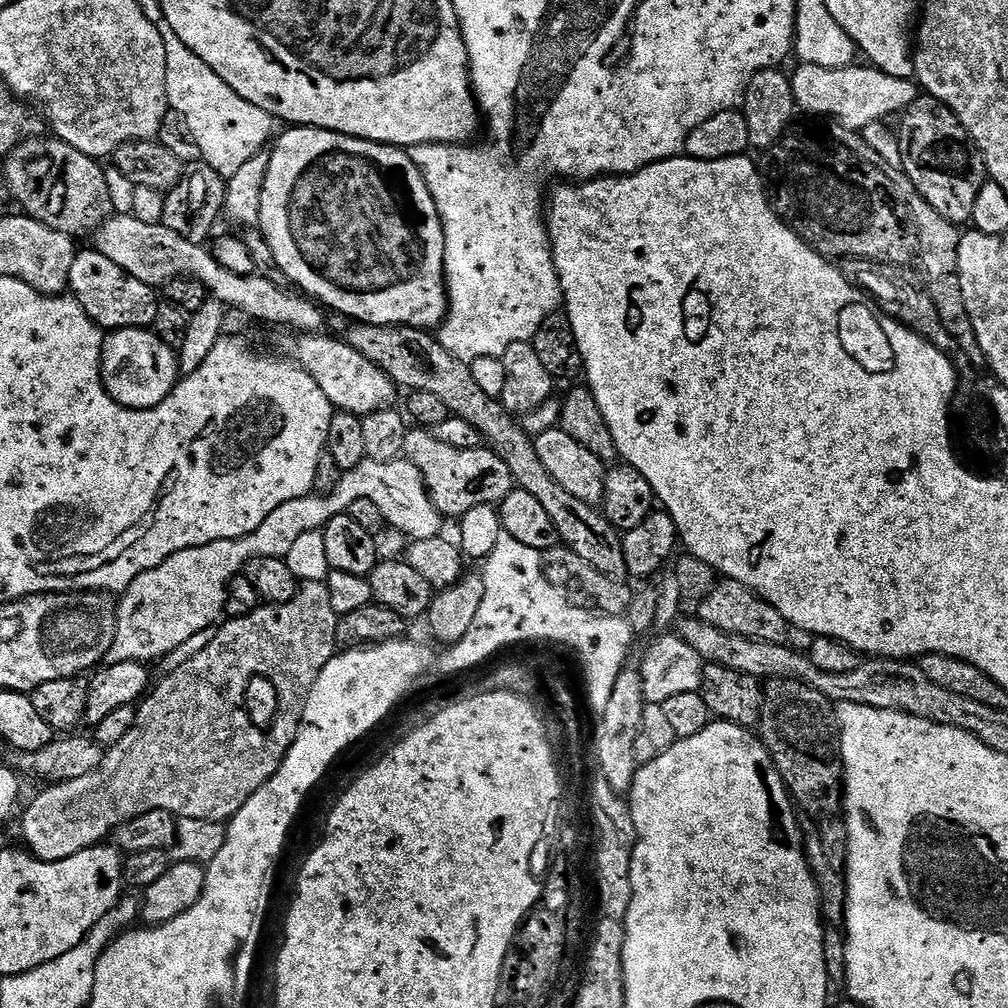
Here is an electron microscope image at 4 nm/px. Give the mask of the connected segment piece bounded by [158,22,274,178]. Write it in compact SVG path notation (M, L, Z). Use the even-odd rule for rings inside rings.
M163 22L158 24L158 34L166 42L166 94L168 107L186 122L190 134L194 134L194 142L198 142L200 159L204 160L218 174L225 178L232 176L242 167L242 162L254 158L254 154L265 151L269 147L272 136L274 118L266 114L258 106L246 102L246 98L238 98L174 30Z

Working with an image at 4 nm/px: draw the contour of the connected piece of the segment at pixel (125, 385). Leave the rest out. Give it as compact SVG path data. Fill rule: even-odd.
M118 328L104 337L100 373L114 402L141 412L158 406L181 379L178 352L146 328Z

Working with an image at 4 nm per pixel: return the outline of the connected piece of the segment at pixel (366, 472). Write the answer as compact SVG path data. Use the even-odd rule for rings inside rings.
M407 458L386 462L363 460L354 466L354 470L343 473L330 493L309 494L290 502L282 502L282 506L278 506L278 510L274 510L274 514L270 514L270 518L266 518L258 530L242 538L219 540L206 546L182 550L166 558L162 566L138 574L138 578L130 582L116 605L114 646L110 646L107 663L133 660L147 665L148 660L160 660L178 651L199 632L207 633L225 615L228 584L234 577L241 575L252 560L287 558L294 542L298 542L304 532L323 530L330 518L345 515L348 507L358 502L358 498L370 498L370 502L382 510L385 525L389 529L397 528L407 538L421 540L441 535L440 511L428 497L428 487L424 484L422 474Z

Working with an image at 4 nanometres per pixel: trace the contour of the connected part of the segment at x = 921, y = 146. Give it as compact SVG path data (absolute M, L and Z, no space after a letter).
M920 94L902 114L898 139L902 150L902 162L899 167L903 168L910 178L915 195L924 199L931 208L938 210L938 214L942 214L942 218L946 218L952 224L967 225L974 214L974 202L978 202L978 190L982 190L989 175L988 167L984 165L984 155L976 149L976 144L962 126L962 122L958 122L955 114L941 100Z

